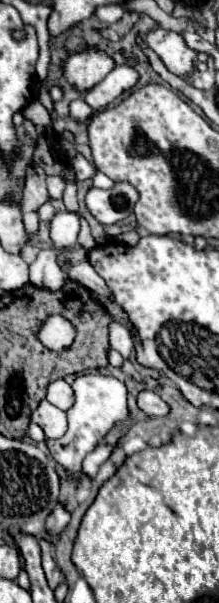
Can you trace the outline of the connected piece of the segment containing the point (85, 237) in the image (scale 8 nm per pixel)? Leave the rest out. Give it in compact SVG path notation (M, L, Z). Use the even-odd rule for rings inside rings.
M80 217L78 244L87 251L90 251L91 249L97 246L94 238L91 235L89 224L87 223L87 221L85 221L83 217Z

